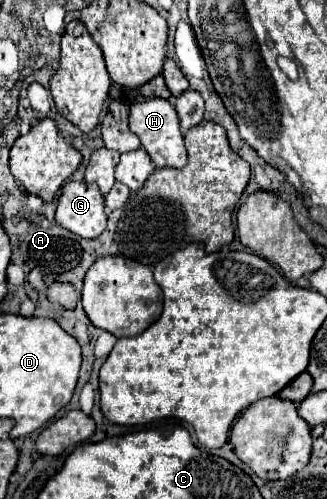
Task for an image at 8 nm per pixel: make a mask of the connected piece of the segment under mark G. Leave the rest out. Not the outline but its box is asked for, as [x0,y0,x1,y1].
[56,181,108,237]

